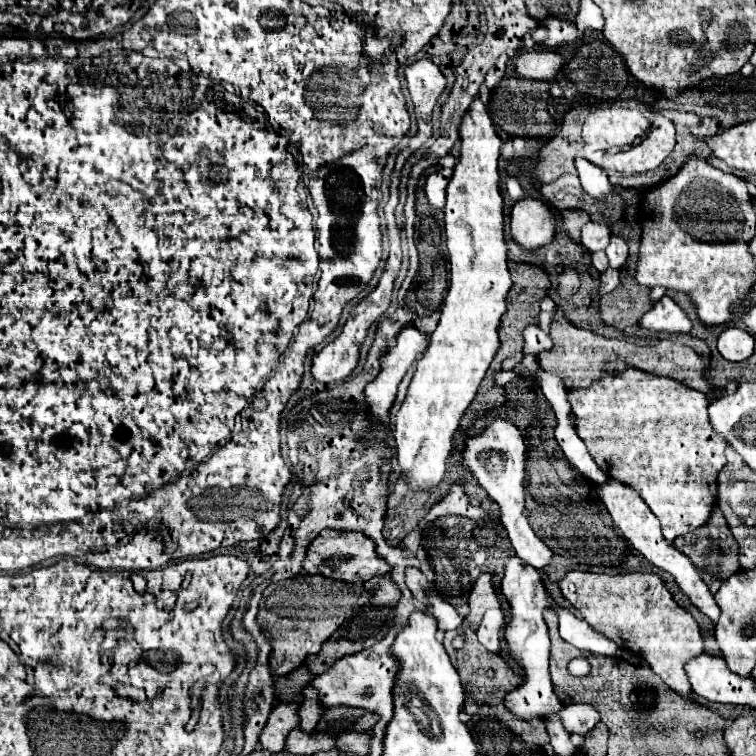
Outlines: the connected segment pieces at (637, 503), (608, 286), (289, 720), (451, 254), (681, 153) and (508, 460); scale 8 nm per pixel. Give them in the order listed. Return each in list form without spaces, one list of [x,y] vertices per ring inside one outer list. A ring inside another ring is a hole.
[[[612,478],[606,480],[606,486],[608,486],[608,488],[600,488],[600,494],[598,494],[598,496],[600,496],[600,502],[606,506],[608,514],[610,514],[612,520],[614,520],[614,524],[622,530],[622,534],[628,538],[628,542],[630,542],[650,564],[654,564],[656,568],[660,568],[660,570],[668,572],[670,576],[674,576],[676,584],[678,584],[680,590],[690,598],[690,602],[692,602],[702,614],[706,614],[712,622],[716,622],[718,616],[720,616],[720,608],[718,608],[714,596],[710,594],[706,582],[700,578],[700,574],[698,574],[698,570],[694,568],[694,564],[690,562],[690,558],[684,556],[682,552],[678,552],[670,542],[664,540],[664,536],[662,536],[662,532],[660,532],[660,522],[658,522],[658,518],[652,514],[652,510],[644,504],[644,500],[640,500],[632,488],[624,486],[624,484],[620,484],[620,482],[612,480]]]
[[[608,268],[606,272],[602,272],[600,274],[600,294],[608,294],[608,292],[612,292],[618,284],[620,284],[620,280],[618,280],[618,270],[612,270],[612,268]]]
[[[290,702],[290,704],[278,704],[270,718],[268,724],[264,728],[264,732],[260,734],[260,746],[270,750],[270,752],[282,752],[284,750],[284,742],[286,736],[298,728],[296,722],[300,722],[300,718],[296,718],[296,710],[300,708],[300,704]]]
[[[476,98],[466,112],[460,124],[460,164],[454,170],[454,176],[446,189],[444,206],[444,232],[446,236],[447,258],[450,260],[450,286],[444,298],[440,322],[430,336],[430,346],[418,360],[408,394],[394,414],[394,440],[396,440],[396,458],[402,472],[408,478],[410,488],[428,490],[440,484],[446,470],[446,458],[452,450],[452,436],[458,432],[458,422],[464,416],[466,408],[476,396],[476,390],[500,348],[498,326],[500,316],[506,310],[506,296],[512,288],[508,272],[508,250],[504,242],[504,214],[502,214],[502,194],[500,194],[500,174],[498,174],[498,156],[502,140],[496,134],[496,128],[490,120],[490,114],[480,98]]]
[[[660,110],[660,114],[668,116],[668,120],[674,122],[678,132],[678,144],[674,152],[668,156],[668,164],[676,166],[676,172],[680,170],[680,166],[684,166],[684,162],[690,156],[706,160],[712,154],[704,138],[718,134],[720,122],[716,118],[700,118],[692,112],[676,112],[676,110]]]
[[[502,418],[492,420],[486,430],[466,440],[464,464],[478,478],[480,486],[488,492],[488,496],[500,506],[500,520],[508,530],[508,536],[516,554],[526,564],[538,570],[546,568],[552,560],[552,550],[534,534],[534,530],[530,528],[527,517],[524,515],[526,444],[522,440],[522,432],[508,420],[502,420]]]

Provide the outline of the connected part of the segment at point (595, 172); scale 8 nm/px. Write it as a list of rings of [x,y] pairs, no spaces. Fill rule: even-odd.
[[[576,158],[575,166],[582,182],[582,188],[592,196],[592,198],[602,198],[612,190],[612,184],[608,182],[608,176],[602,168],[594,166],[592,162],[584,158]]]

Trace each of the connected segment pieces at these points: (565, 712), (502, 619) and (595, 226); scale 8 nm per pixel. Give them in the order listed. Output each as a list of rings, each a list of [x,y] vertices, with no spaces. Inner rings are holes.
[[[572,704],[562,708],[560,718],[570,732],[588,734],[600,722],[600,712],[592,704]]]
[[[500,608],[488,610],[484,614],[482,624],[478,628],[478,640],[488,652],[492,654],[500,652],[500,632],[504,630],[504,626],[506,626],[506,616]]]
[[[586,222],[582,226],[582,246],[586,246],[590,252],[604,250],[610,242],[610,226],[600,222]]]

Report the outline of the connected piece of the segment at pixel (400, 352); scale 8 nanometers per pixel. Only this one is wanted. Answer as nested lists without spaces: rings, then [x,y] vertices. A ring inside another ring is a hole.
[[[408,326],[408,328],[404,328],[404,330],[398,334],[396,344],[388,350],[388,354],[382,356],[382,360],[380,360],[380,362],[382,362],[380,374],[376,376],[374,382],[370,382],[370,384],[366,386],[366,402],[368,402],[368,406],[370,406],[370,412],[376,414],[376,418],[380,418],[382,422],[388,422],[388,418],[390,418],[390,408],[392,408],[394,402],[396,402],[398,388],[410,380],[410,376],[412,376],[412,366],[414,366],[418,354],[422,354],[422,352],[426,350],[426,346],[428,346],[428,336],[422,334],[422,332],[420,332],[418,328],[414,328],[414,326]]]

